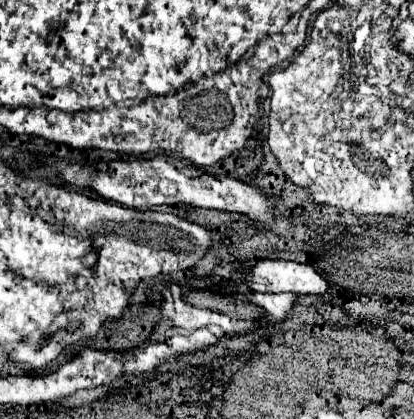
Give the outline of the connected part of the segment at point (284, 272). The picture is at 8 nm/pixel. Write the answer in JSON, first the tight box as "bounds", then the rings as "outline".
{"bounds":[246,260,330,296],"outline":[[[260,260],[248,274],[246,284],[254,292],[296,292],[322,296],[330,292],[330,282],[310,264],[286,260]]]}

